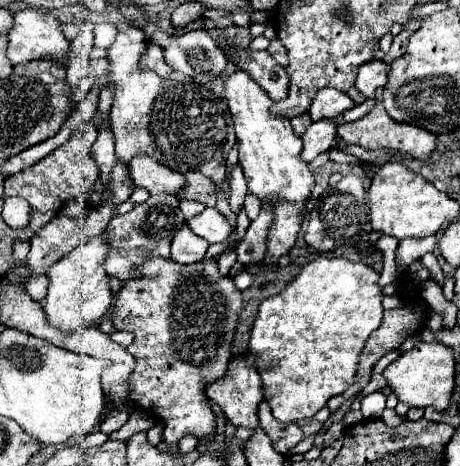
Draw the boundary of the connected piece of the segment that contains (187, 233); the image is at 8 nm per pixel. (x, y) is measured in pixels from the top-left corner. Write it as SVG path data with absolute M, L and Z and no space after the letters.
M184 224L172 240L172 260L178 264L194 264L204 258L208 250L208 242L204 238L192 234L192 230Z

